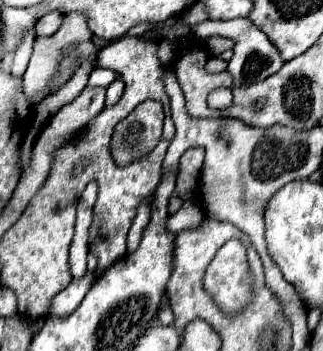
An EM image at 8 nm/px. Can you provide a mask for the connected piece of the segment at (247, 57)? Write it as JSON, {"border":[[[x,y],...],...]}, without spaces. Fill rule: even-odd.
{"border":[[[235,18],[235,20],[227,20],[227,22],[203,20],[203,22],[195,24],[195,26],[191,26],[191,34],[199,36],[199,38],[225,36],[225,38],[235,40],[235,48],[233,48],[235,54],[231,58],[231,64],[227,66],[229,74],[233,76],[235,86],[257,84],[257,82],[265,80],[267,76],[275,74],[283,66],[281,56],[277,56],[277,48],[273,48],[273,44],[269,44],[269,38],[259,28],[253,28],[253,24],[249,24],[249,18]]]}

